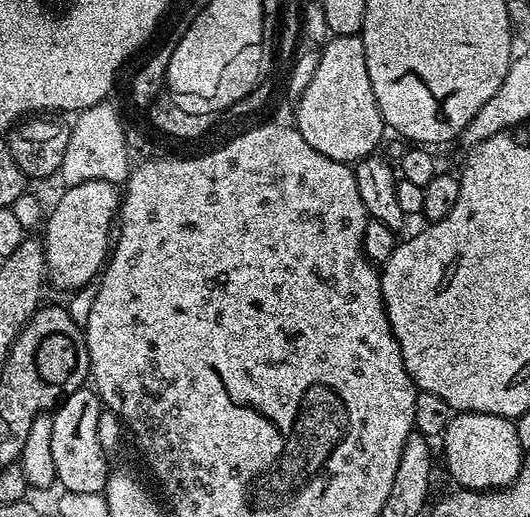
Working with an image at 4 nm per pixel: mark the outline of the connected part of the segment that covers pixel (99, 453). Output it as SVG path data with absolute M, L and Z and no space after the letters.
M91 386L77 389L73 394L66 396L62 404L54 409L52 450L56 466L56 481L62 489L68 492L93 494L103 492L107 487L109 452L101 446L101 438L97 438L100 411L99 393Z

